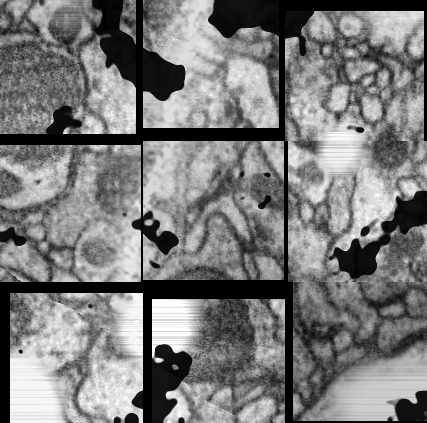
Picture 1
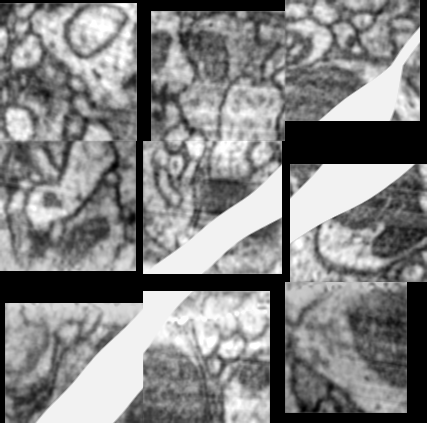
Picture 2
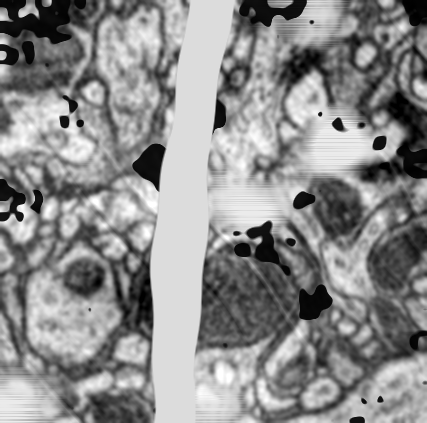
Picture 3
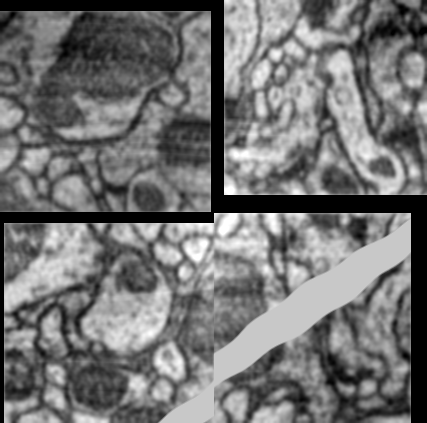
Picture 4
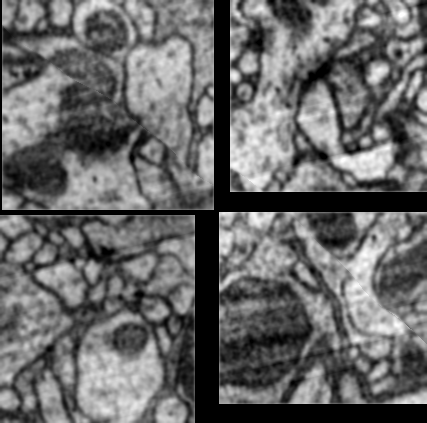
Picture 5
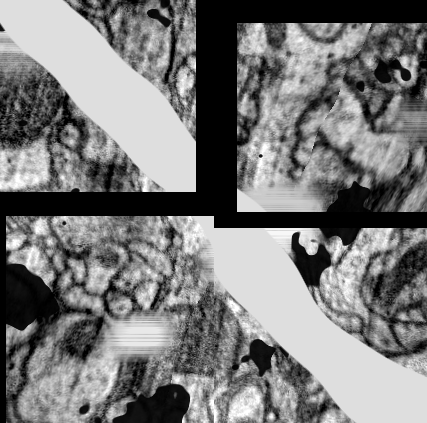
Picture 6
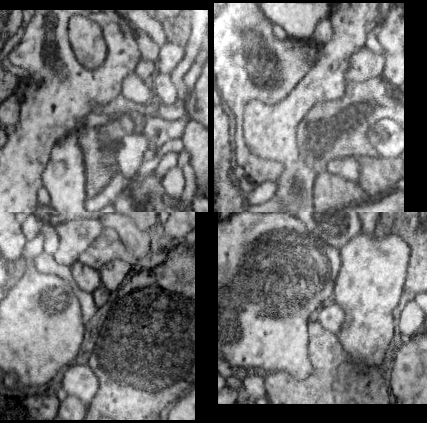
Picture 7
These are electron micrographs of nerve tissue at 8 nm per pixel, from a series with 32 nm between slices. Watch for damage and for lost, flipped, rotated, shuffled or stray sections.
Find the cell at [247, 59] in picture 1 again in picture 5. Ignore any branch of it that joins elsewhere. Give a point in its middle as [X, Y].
[318, 118]

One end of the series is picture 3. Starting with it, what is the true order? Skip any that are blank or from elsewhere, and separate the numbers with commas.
3, 5, 7, 6, 2, 4, 1

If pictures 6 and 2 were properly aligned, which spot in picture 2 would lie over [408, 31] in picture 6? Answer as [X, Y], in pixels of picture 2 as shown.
[16, 81]

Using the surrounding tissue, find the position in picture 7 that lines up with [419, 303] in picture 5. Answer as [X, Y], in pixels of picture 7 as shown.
[335, 164]

